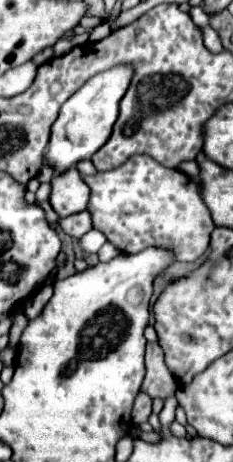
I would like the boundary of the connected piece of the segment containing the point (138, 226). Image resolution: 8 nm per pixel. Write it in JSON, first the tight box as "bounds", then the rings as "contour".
{"bounds":[86,155,216,261],"contour":[[[132,155],[126,163],[122,163],[112,171],[86,177],[86,183],[90,185],[92,193],[88,211],[92,213],[94,227],[102,231],[118,251],[138,253],[150,245],[162,245],[174,249],[180,255],[180,261],[194,261],[208,251],[210,233],[214,231],[216,225],[210,217],[208,207],[202,203],[196,191],[196,183],[178,169],[164,167],[156,159],[150,159],[150,155]]]}

